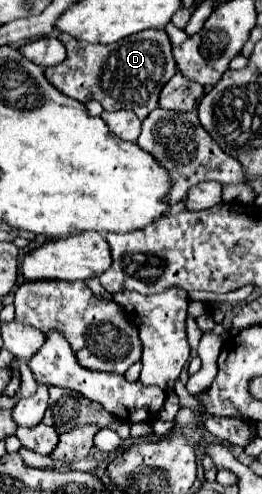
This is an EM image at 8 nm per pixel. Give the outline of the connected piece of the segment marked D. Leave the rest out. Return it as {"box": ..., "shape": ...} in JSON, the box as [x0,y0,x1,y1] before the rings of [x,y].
{"box":[44,30,176,120],"shape":[[[144,30],[114,42],[114,46],[96,46],[96,58],[90,60],[90,64],[82,58],[80,42],[74,36],[58,34],[58,40],[66,44],[68,58],[58,66],[44,68],[44,76],[54,88],[64,92],[68,98],[80,100],[82,104],[98,100],[104,110],[132,110],[140,120],[144,120],[158,106],[158,96],[164,84],[176,74],[172,44],[166,30]]]}

